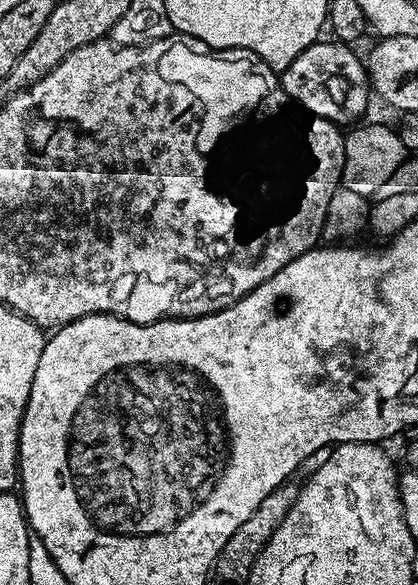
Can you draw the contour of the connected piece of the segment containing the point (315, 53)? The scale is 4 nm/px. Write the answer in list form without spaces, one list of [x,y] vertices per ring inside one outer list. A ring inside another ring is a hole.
[[[324,38],[302,50],[302,54],[290,62],[288,69],[279,73],[280,85],[289,101],[309,116],[326,118],[337,126],[355,125],[360,120],[359,116],[368,108],[370,81],[365,61],[356,57],[354,49],[347,43]]]

